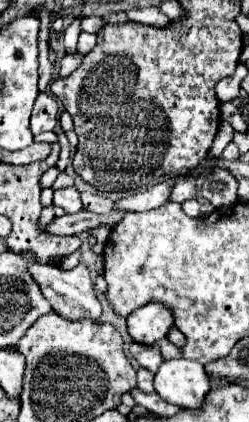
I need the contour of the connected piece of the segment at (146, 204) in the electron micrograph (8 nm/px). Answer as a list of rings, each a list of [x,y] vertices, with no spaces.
[[[178,176],[166,178],[166,180],[162,180],[160,184],[156,184],[152,188],[146,188],[142,192],[136,192],[132,196],[126,196],[122,200],[116,200],[114,210],[142,212],[142,210],[152,210],[152,208],[158,208],[158,206],[166,204],[170,200],[170,192],[172,192],[172,186],[174,186],[176,178]]]

